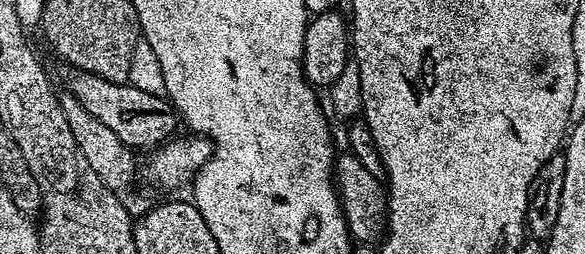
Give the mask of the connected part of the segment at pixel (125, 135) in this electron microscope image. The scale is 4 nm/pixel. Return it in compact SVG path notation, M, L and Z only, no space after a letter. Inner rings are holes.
M74 71L71 74L68 92L80 99L80 104L84 106L84 111L88 111L88 115L100 119L100 123L107 125L132 150L153 150L179 132L180 118L165 96L148 95L148 91L140 91L140 87L135 85L112 83L91 73Z

